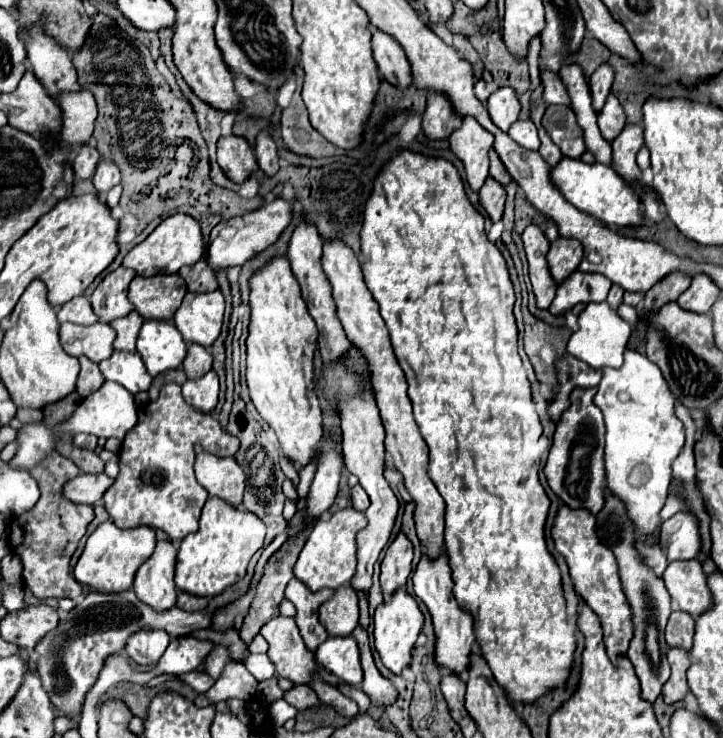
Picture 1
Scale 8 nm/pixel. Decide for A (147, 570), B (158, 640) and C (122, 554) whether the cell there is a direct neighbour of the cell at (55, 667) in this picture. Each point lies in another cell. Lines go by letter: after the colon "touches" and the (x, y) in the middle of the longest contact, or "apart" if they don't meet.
A: touches (149, 605)
B: touches (146, 628)
C: touches (111, 592)

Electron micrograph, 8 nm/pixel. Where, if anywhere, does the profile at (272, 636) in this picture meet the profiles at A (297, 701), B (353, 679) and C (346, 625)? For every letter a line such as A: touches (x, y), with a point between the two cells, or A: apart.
A: touches (301, 684)
B: touches (336, 676)
C: apart

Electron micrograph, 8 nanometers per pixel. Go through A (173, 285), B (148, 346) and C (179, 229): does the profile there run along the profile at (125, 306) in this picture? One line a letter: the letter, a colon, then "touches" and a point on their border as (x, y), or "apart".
A: touches (127, 293)
B: apart
C: touches (130, 268)

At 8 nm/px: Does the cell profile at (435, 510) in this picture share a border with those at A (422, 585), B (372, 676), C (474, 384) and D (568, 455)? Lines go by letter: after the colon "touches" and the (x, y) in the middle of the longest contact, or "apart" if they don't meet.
A: touches (430, 557)
B: apart
C: touches (409, 399)
D: apart

